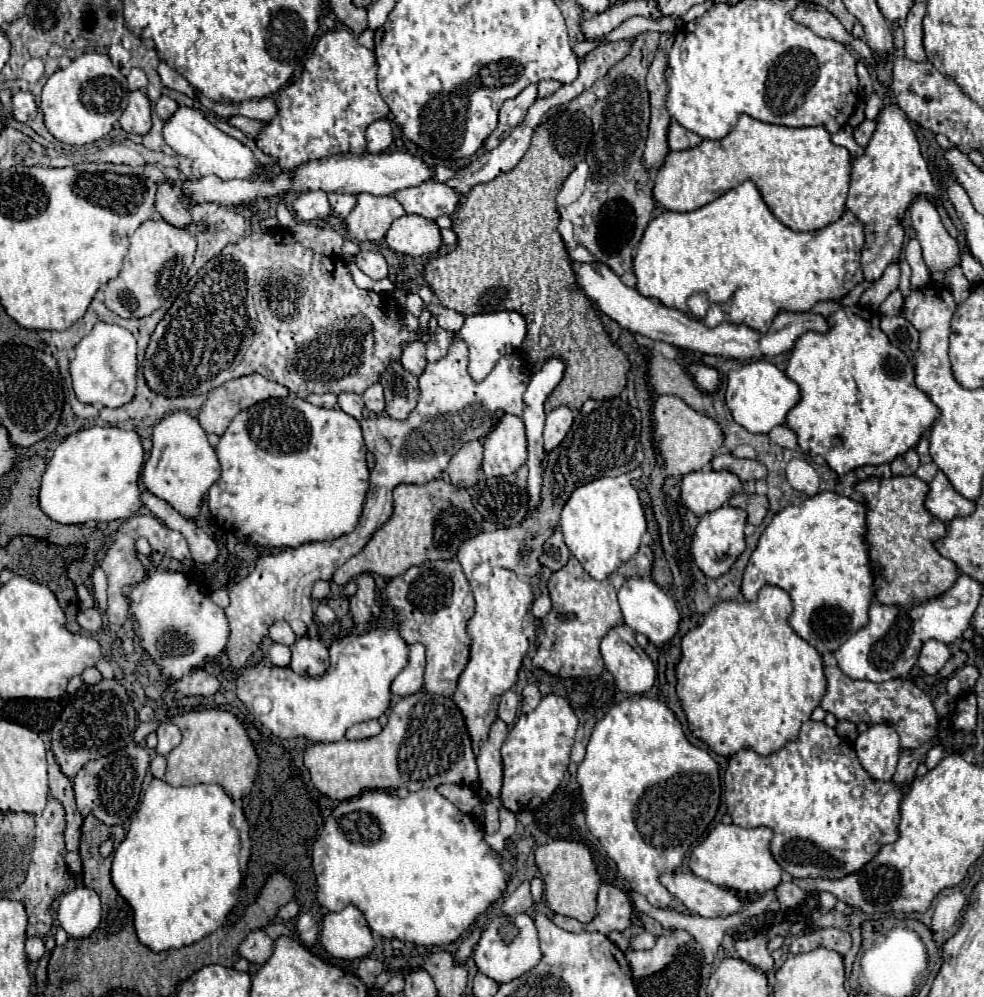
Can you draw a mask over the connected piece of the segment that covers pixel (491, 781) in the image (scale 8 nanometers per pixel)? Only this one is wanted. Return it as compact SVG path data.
M496 719L492 729L490 729L490 735L488 735L486 743L482 745L482 749L478 753L478 759L476 759L480 785L492 795L498 795L500 787L502 787L504 769L502 769L500 749L506 741L506 735L508 735L508 727L500 719Z

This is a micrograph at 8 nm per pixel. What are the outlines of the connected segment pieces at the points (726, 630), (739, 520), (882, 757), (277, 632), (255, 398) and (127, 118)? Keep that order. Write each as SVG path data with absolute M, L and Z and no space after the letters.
M766 585L758 601L720 601L700 625L690 629L680 643L682 657L676 663L676 693L686 713L690 733L704 741L714 753L730 757L742 749L754 749L758 755L776 753L788 741L798 737L804 721L820 705L826 693L826 677L820 653L804 639L796 637L788 625L792 601L784 589Z
M728 505L700 517L700 521L694 529L694 537L692 537L692 557L706 577L716 579L734 565L734 561L746 547L744 525L746 525L746 513L742 509L728 507Z
M872 725L856 739L856 755L874 781L890 781L896 773L900 743L892 725Z
M276 621L268 627L268 637L276 643L282 643L282 645L292 645L296 641L296 635L292 631L292 627L286 623L286 621Z
M252 373L252 375L246 375L246 377L238 377L238 379L232 379L232 381L224 383L222 387L210 391L208 401L206 401L206 403L202 405L202 409L200 409L198 421L200 421L200 425L202 425L202 429L204 429L206 433L222 435L222 433L226 431L228 423L242 411L242 407L248 409L248 407L252 407L254 403L264 401L264 399L268 399L268 397L286 397L286 395L288 395L288 389L286 389L286 387L282 387L280 383L270 381L270 379L266 379L266 377L258 375L258 373Z
M132 91L128 97L128 107L120 117L120 125L126 133L146 135L152 127L150 119L150 99L144 91Z

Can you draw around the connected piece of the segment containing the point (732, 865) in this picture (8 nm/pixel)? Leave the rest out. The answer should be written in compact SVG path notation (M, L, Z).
M716 825L710 835L688 853L688 867L690 871L706 879L722 889L732 889L738 893L758 893L764 895L772 891L782 877L782 869L770 855L770 839L772 831L768 827L758 829L744 829L738 825Z

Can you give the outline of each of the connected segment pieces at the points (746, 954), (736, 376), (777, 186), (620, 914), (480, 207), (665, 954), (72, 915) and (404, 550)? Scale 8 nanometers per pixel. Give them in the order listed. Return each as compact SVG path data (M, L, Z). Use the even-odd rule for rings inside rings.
M758 933L750 939L740 939L736 941L736 951L740 953L740 957L752 965L762 967L764 971L772 971L774 969L774 961L768 953L768 933Z
M750 361L728 373L726 407L734 421L750 433L768 433L772 427L784 425L786 413L798 403L798 399L798 385L768 361Z
M742 115L736 127L722 141L702 141L700 145L686 151L670 151L662 167L654 171L652 197L656 205L666 211L688 213L708 205L746 179L756 183L768 209L786 227L794 231L816 231L836 221L844 211L850 181L850 155L844 147L838 147L830 141L830 135L824 127L792 129L782 125L768 125L752 119L750 115Z
M604 883L598 891L598 913L590 923L580 923L576 919L554 915L552 921L570 933L584 933L584 931L598 931L602 935L610 935L612 931L624 931L630 925L632 915L632 901L626 891Z
M558 111L556 115L548 117L548 121L544 121L544 123L534 131L532 143L530 143L526 155L520 159L520 163L518 163L514 169L510 169L510 171L506 171L506 173L502 173L502 175L498 175L496 179L492 179L492 181L488 181L488 183L476 185L476 187L466 195L466 199L458 205L458 209L450 215L450 219L452 219L452 231L454 231L456 237L458 237L456 249L452 249L448 255L434 257L434 259L430 259L430 261L424 265L424 281L426 281L426 285L432 289L432 293L438 295L438 299L440 299L440 303L442 303L444 307L454 309L454 311L458 311L458 313L464 315L464 317L480 315L480 313L490 313L490 311L502 311L502 309L516 311L516 313L520 313L520 315L526 319L526 327L528 327L526 339L524 339L524 343L522 343L522 357L530 363L530 355L540 355L540 367L542 367L542 363L548 361L548 357L560 357L560 359L564 361L564 365L566 365L564 377L562 377L560 385L548 395L548 401L544 403L546 413L550 413L552 409L556 409L556 407L560 407L560 405L566 405L566 407L570 407L572 411L578 411L586 399L610 399L610 397L618 397L618 395L624 391L624 387L626 387L626 373L628 373L628 369L630 369L630 363L626 361L626 355L624 355L624 353L610 341L610 337L606 335L606 331L604 331L604 327L602 327L602 323L600 323L600 319L598 319L596 309L592 307L592 303L584 297L584 293L580 293L580 291L574 287L574 273L572 273L572 267L570 267L570 259L568 259L568 253L566 253L566 249L564 249L564 241L562 241L562 237L560 237L560 233L558 233L558 229L556 229L556 225L558 225L556 195L558 195L558 191L560 191L564 179L568 177L568 173L576 167L576 163L578 163L576 157L580 155L580 159L582 159L582 155L586 153L586 143L588 143L590 139L592 139L592 123L590 123L590 119L588 119L584 113L580 113L580 111ZM542 335L548 335L548 337L550 337L550 345L548 345L548 347L542 347L542 345L540 345L540 337L542 337Z
M677 930L668 937L660 937L652 951L628 951L626 959L630 963L632 975L640 979L640 977L648 977L652 973L662 971L674 959L676 947L687 944L692 939L688 932Z
M78 887L60 899L58 921L68 937L90 937L100 923L100 899L92 889Z
M436 479L426 485L398 485L394 489L394 513L392 517L372 535L368 545L344 565L334 571L332 581L344 587L352 577L372 573L384 579L392 579L406 569L432 559L454 559L460 543L480 533L482 517L474 509L470 493L454 487L450 481ZM432 497L432 501L430 501ZM434 525L434 543L432 543Z

